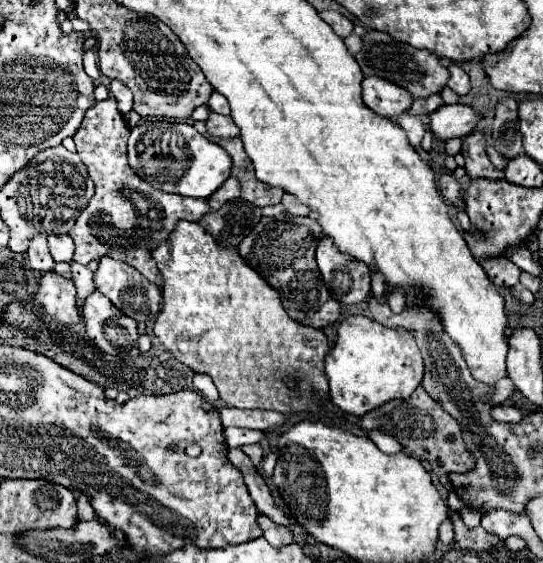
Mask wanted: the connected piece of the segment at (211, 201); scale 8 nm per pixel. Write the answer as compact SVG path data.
M230 176L230 178L208 198L208 206L210 206L212 212L216 212L224 202L234 200L234 198L238 198L238 196L240 196L240 184L238 184L238 180L236 180L234 176Z

